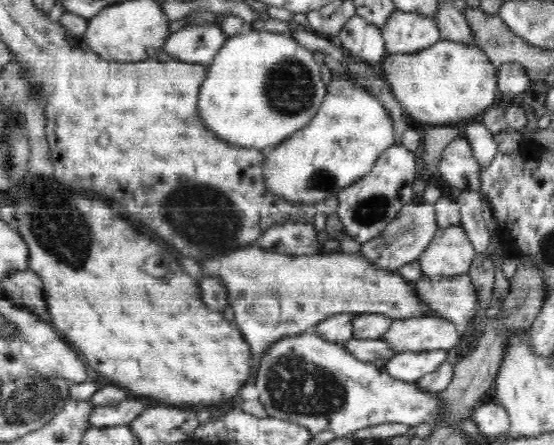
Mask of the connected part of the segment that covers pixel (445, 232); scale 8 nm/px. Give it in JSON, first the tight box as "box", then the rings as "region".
{"box":[419,225,476,280],"region":[[[461,225],[440,227],[419,258],[422,274],[429,280],[465,275],[476,255],[473,243]]]}

